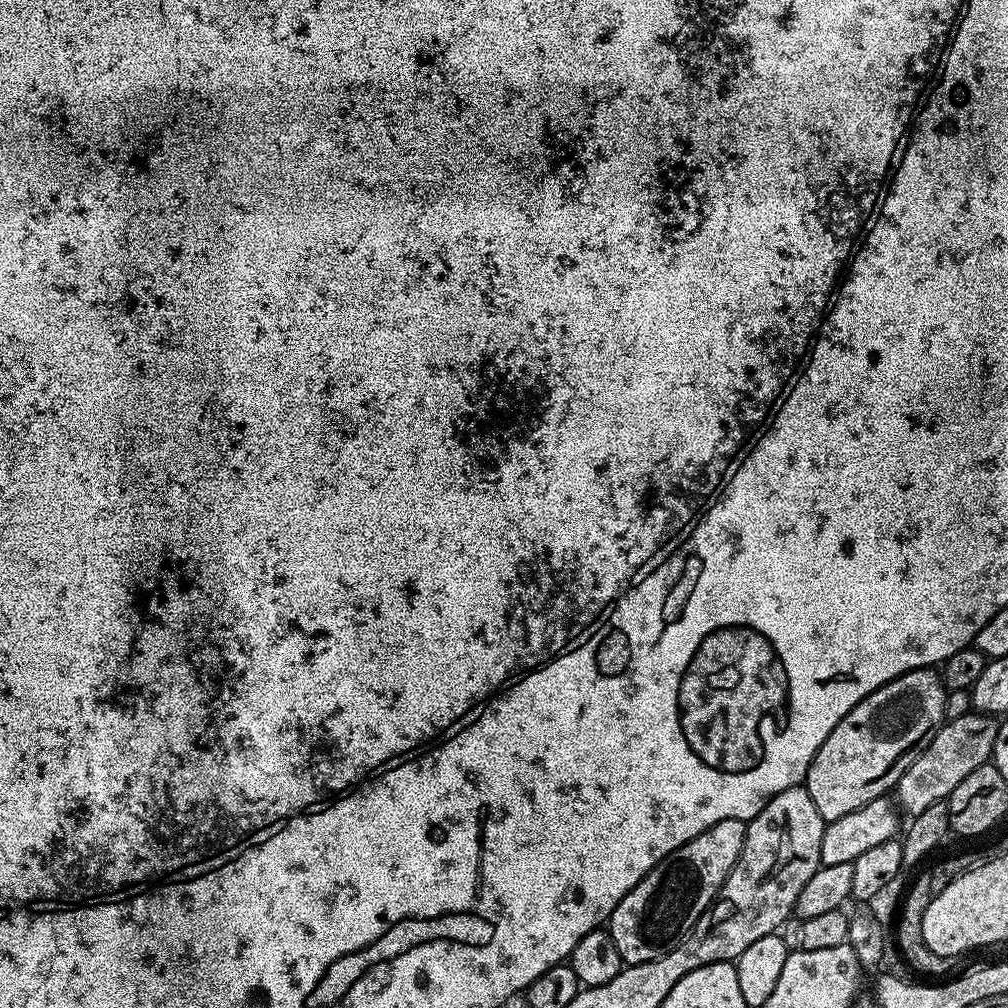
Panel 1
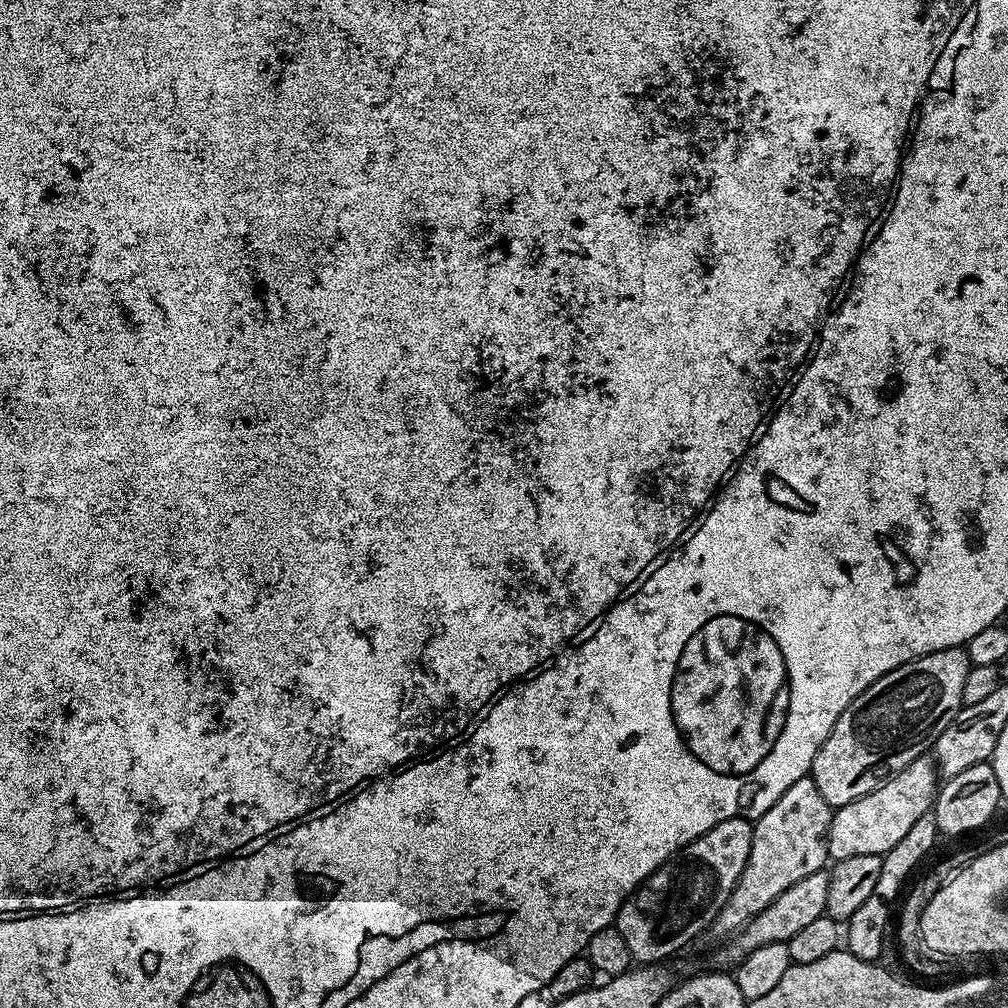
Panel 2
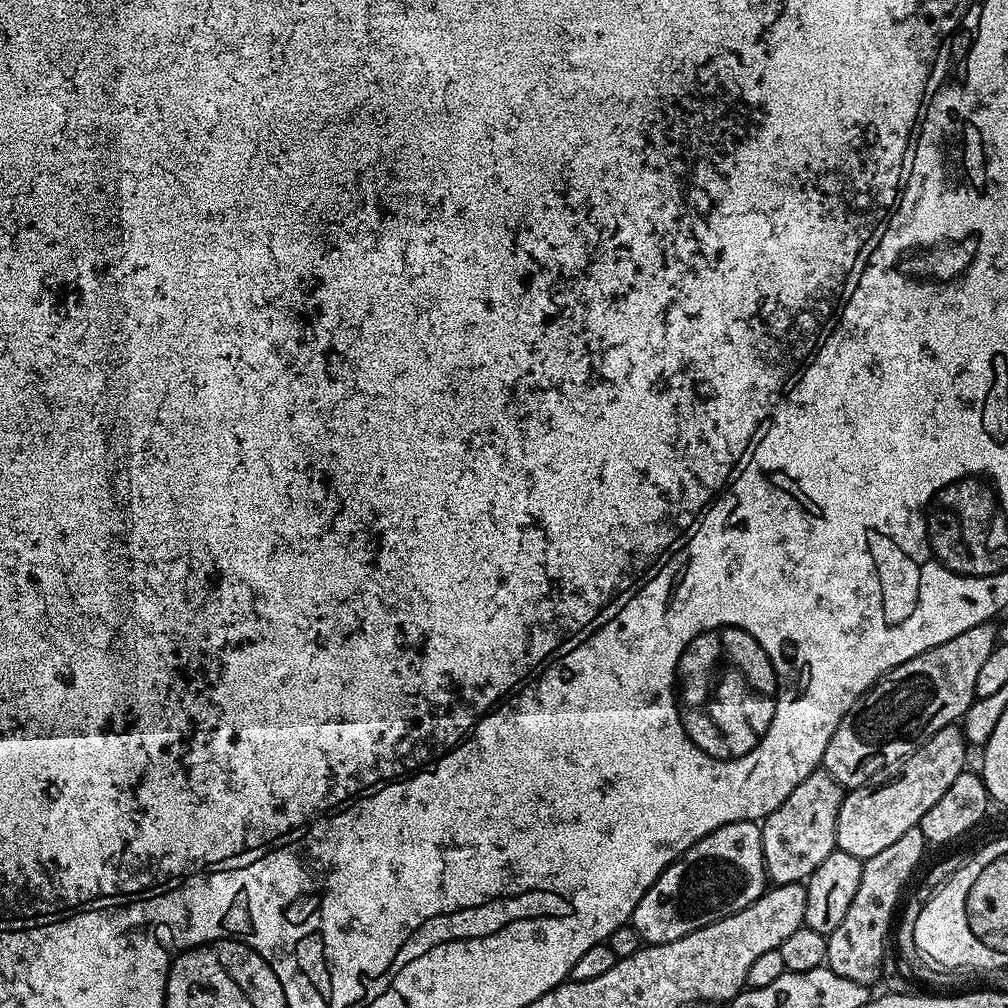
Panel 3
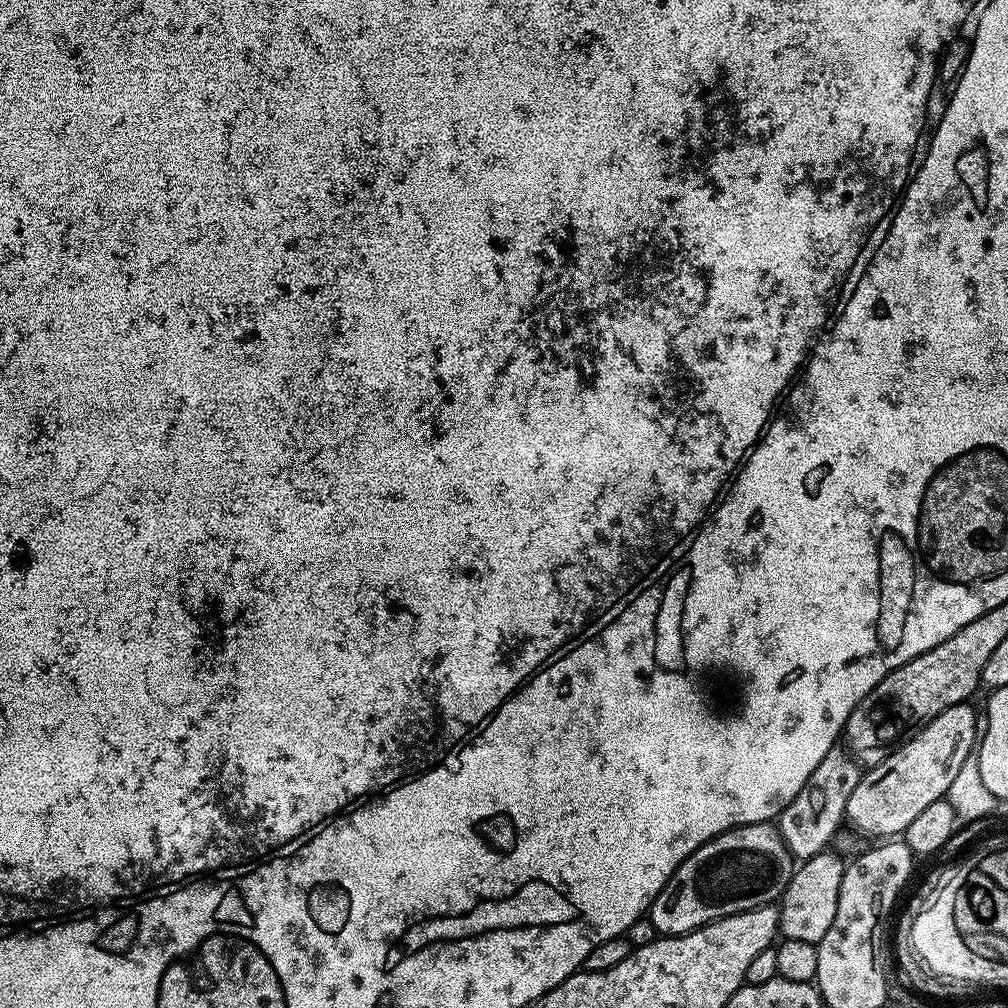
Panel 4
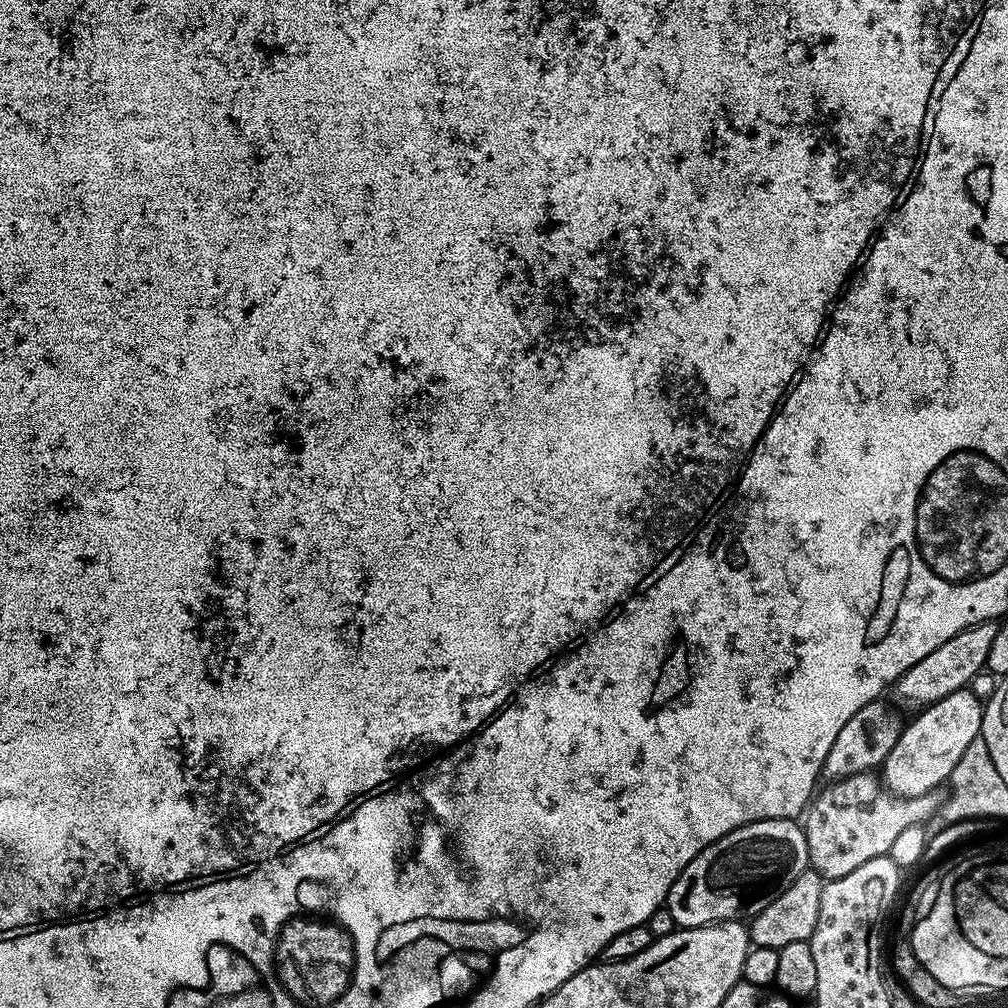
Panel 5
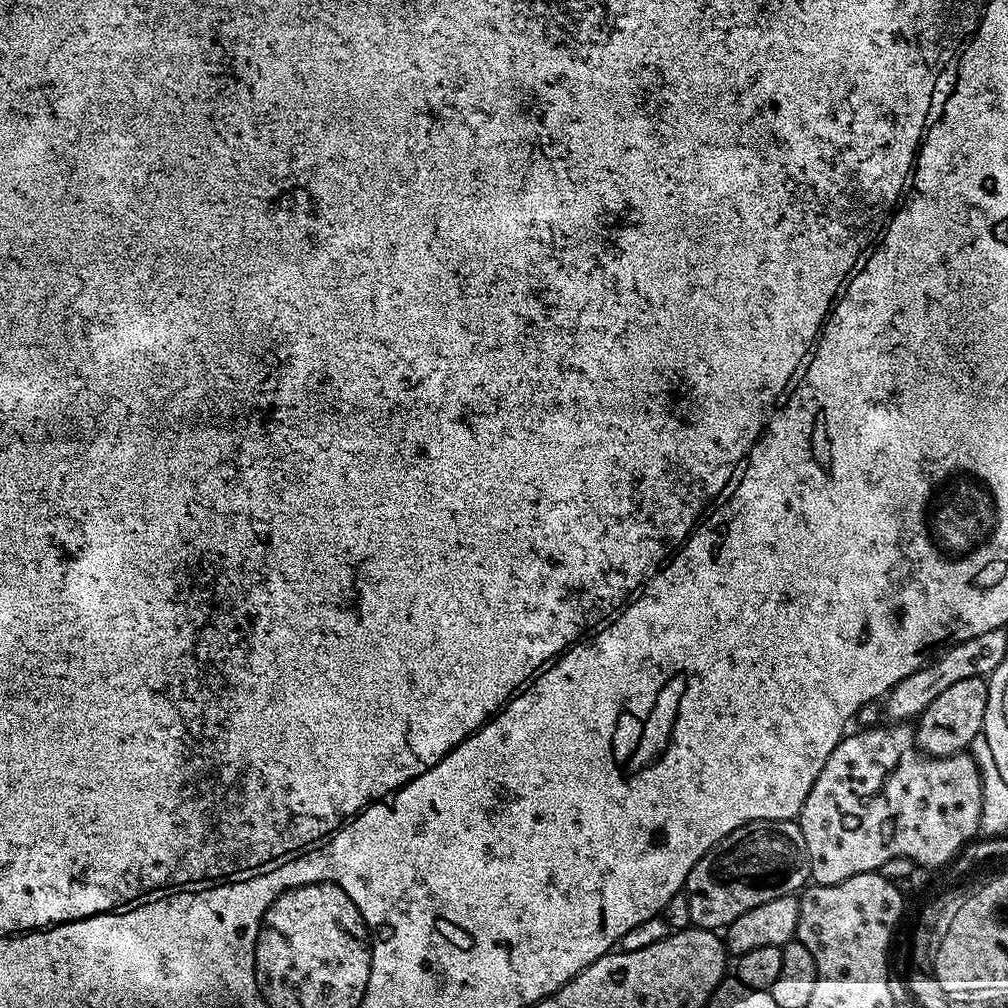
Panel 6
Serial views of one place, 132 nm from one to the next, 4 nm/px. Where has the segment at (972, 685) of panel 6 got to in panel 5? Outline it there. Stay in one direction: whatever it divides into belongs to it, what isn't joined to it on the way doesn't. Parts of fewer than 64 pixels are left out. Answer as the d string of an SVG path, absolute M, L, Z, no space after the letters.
M960 688L913 716L916 717L909 724L907 721L901 727L898 742L894 742L894 750L882 765L883 779L893 796L927 796L949 779L967 746L980 735L984 704L972 690Z

